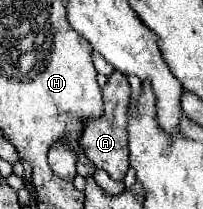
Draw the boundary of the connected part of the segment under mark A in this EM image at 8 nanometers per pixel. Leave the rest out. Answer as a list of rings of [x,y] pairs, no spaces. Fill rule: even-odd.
[[[113,71],[103,87],[103,101],[105,111],[101,119],[93,119],[85,123],[85,129],[81,131],[81,137],[77,139],[77,147],[81,153],[95,165],[105,169],[111,179],[123,181],[127,169],[129,169],[129,147],[127,147],[127,109],[129,109],[129,81],[121,71]]]

